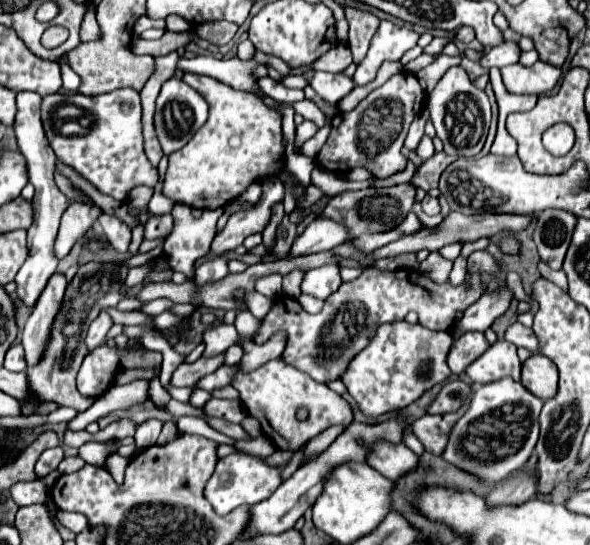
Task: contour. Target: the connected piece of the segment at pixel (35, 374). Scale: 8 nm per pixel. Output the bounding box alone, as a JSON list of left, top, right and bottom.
[27,262,127,412]

